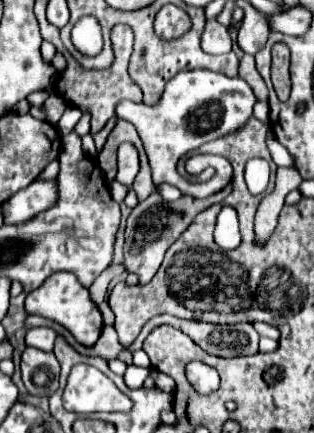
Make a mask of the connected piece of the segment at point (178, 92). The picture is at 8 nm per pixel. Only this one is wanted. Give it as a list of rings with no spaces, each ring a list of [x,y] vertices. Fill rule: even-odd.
[[[189,70],[189,72],[179,72],[179,76],[167,82],[163,98],[155,108],[123,100],[117,106],[117,118],[123,118],[137,128],[137,134],[143,140],[151,164],[153,184],[169,182],[177,186],[185,196],[207,198],[223,190],[231,182],[232,174],[221,176],[215,170],[213,178],[207,182],[187,182],[177,174],[177,162],[181,156],[197,150],[201,144],[241,130],[247,124],[247,120],[253,116],[255,102],[257,98],[251,86],[239,76],[229,78],[225,74],[215,74],[211,70]]]

